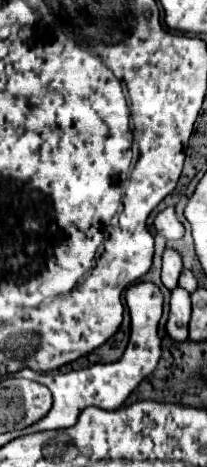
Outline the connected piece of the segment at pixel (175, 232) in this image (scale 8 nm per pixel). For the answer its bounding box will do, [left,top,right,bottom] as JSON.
[154,206,184,240]

